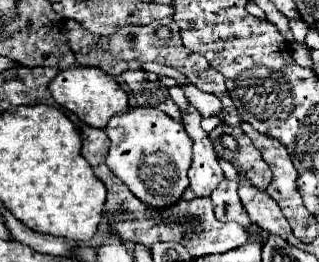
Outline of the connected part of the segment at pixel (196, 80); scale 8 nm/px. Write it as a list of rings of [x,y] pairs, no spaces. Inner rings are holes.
[[[164,18],[164,20],[156,20],[156,22],[150,22],[146,26],[126,26],[126,28],[120,28],[118,32],[110,34],[110,36],[98,36],[98,34],[92,34],[88,30],[84,30],[80,26],[80,22],[76,20],[66,20],[66,30],[68,30],[68,46],[72,48],[72,52],[76,54],[76,62],[80,66],[98,66],[100,70],[104,70],[106,74],[110,76],[118,76],[120,72],[124,70],[138,70],[142,68],[142,64],[146,62],[156,62],[156,64],[164,64],[164,66],[172,66],[176,68],[178,72],[182,72],[190,84],[194,84],[198,90],[202,92],[210,92],[214,96],[218,96],[222,100],[222,114],[224,114],[224,124],[228,126],[238,126],[240,124],[240,116],[236,112],[236,106],[232,104],[228,92],[226,92],[226,86],[224,86],[224,76],[220,76],[220,72],[216,72],[208,60],[200,54],[194,54],[194,52],[188,52],[180,40],[180,32],[178,32],[178,26],[172,18]],[[160,26],[168,26],[172,30],[172,40],[170,42],[162,42],[154,36],[156,28]]]

